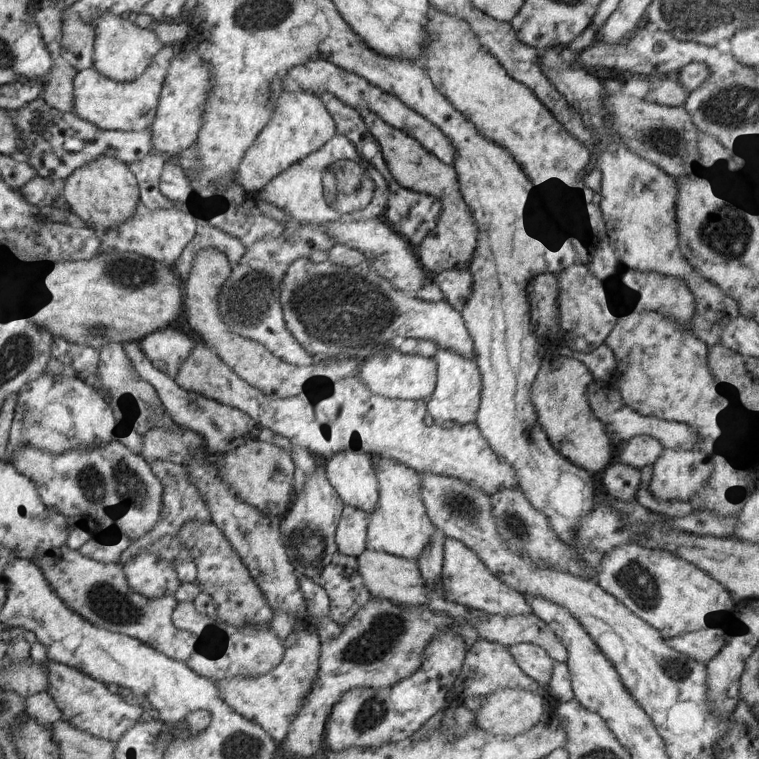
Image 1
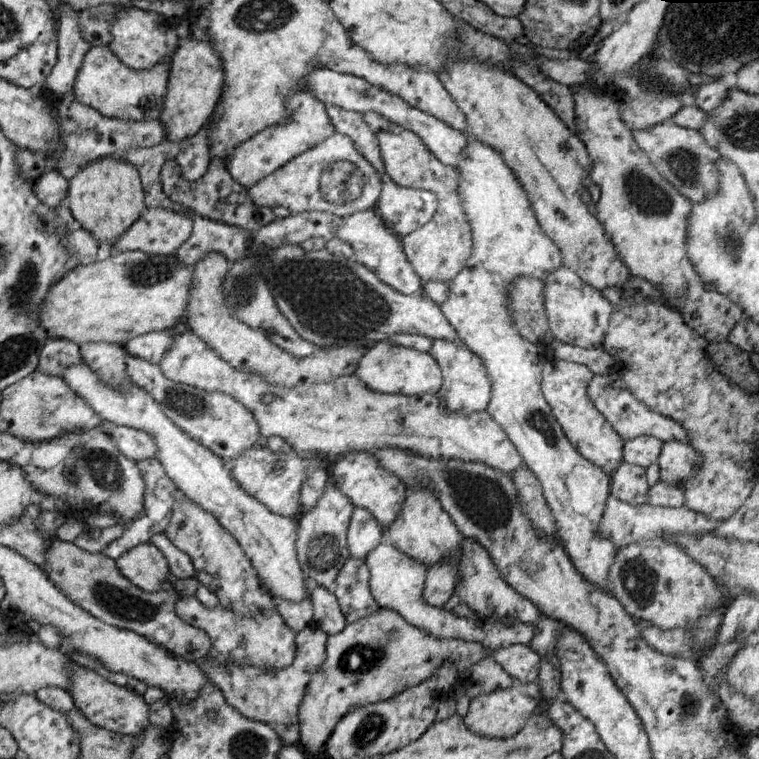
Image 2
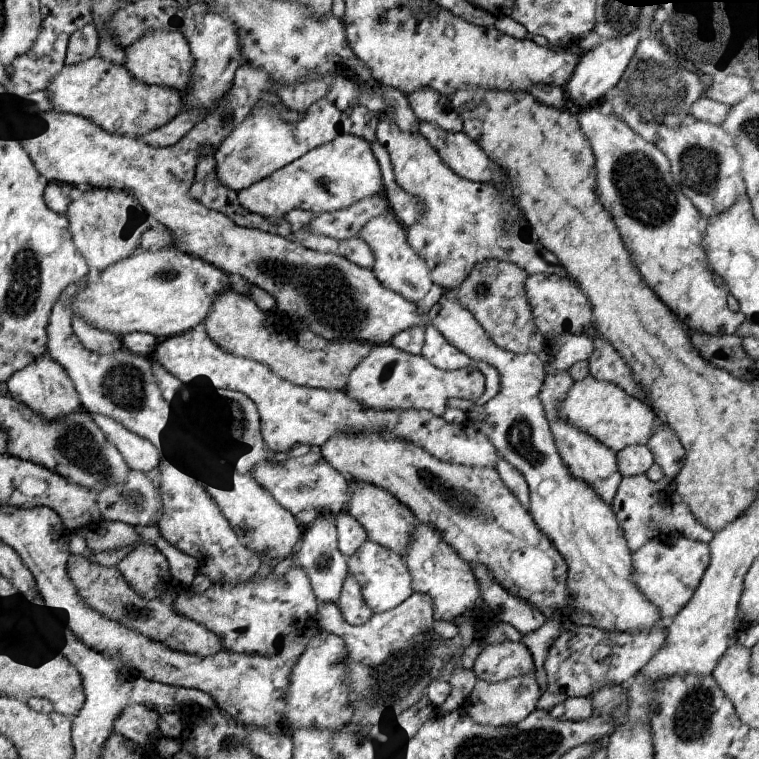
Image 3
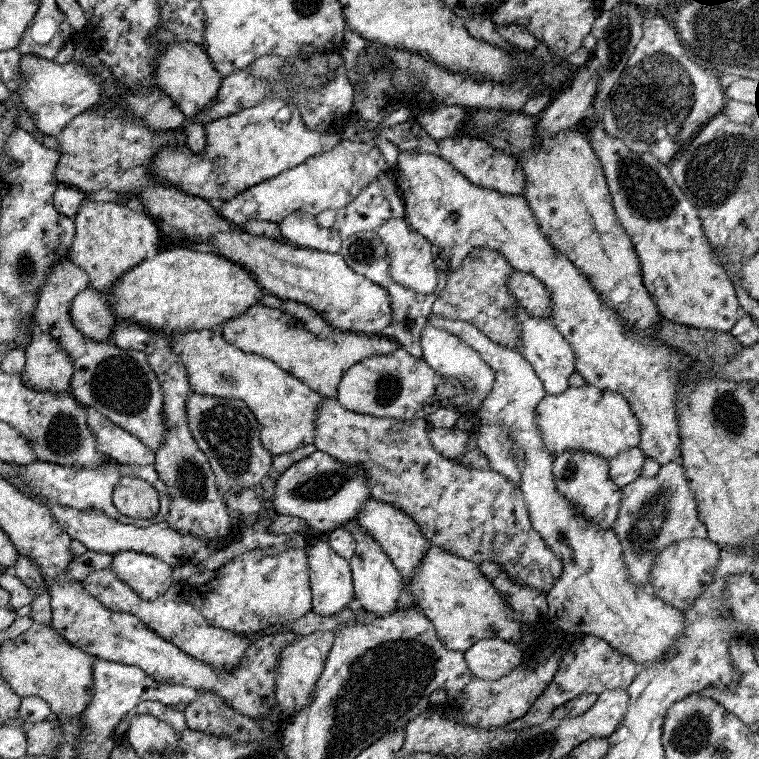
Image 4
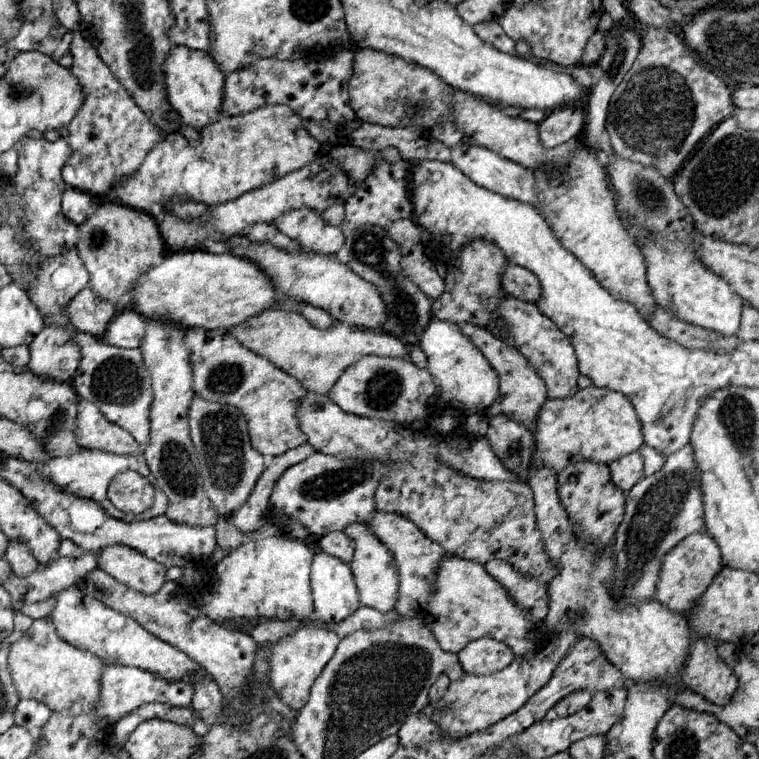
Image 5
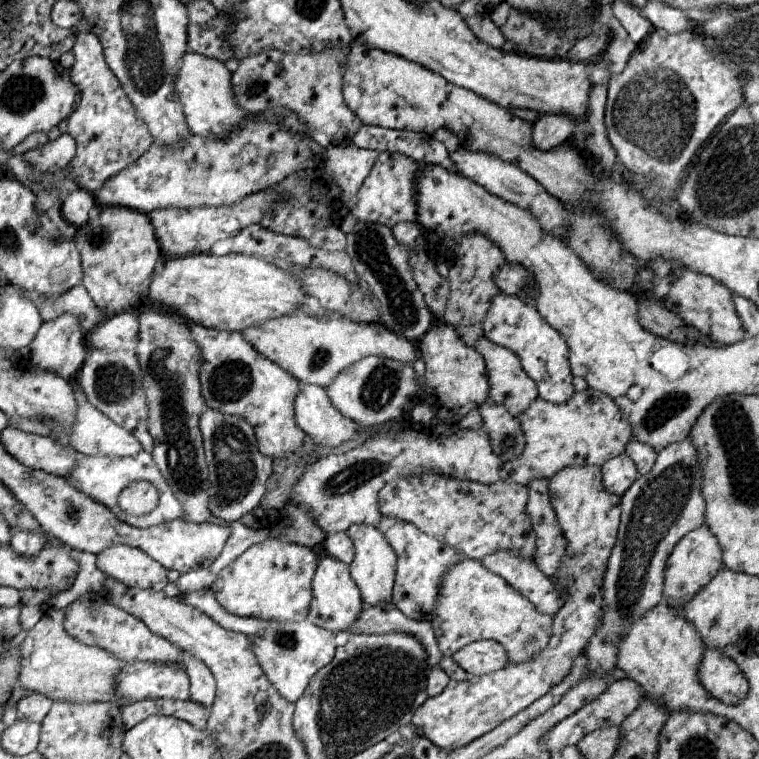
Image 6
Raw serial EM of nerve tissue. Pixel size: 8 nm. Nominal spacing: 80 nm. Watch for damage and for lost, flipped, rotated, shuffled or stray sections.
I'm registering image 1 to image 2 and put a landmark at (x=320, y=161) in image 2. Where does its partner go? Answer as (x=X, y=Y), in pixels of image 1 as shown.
(x=324, y=162)

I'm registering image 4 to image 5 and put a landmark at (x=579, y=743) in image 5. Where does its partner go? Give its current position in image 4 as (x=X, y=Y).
(x=586, y=742)

